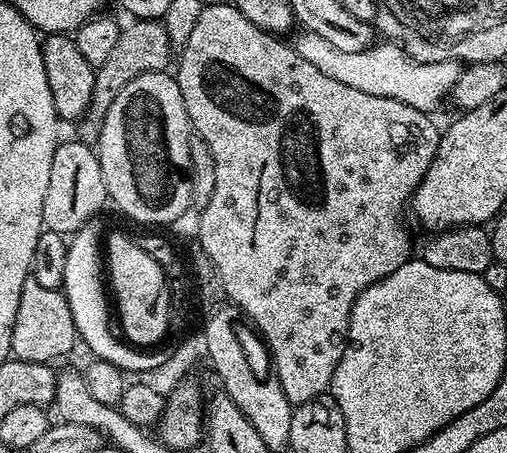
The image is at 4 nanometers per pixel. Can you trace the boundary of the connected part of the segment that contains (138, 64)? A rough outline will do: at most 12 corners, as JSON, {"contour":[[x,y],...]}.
{"contour":[[163,21],[121,29],[95,67],[91,109],[105,114],[130,80],[167,71],[174,45]]}

